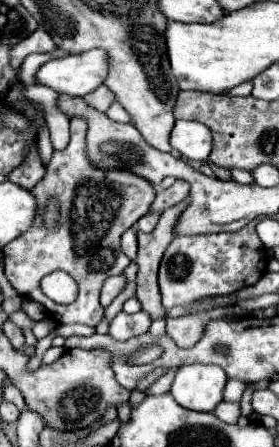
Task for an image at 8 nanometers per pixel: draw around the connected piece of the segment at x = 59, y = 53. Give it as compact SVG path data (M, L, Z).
M56 49L56 51L52 51L52 53L34 53L34 55L28 55L28 57L24 59L22 67L20 67L18 81L20 81L22 85L36 85L36 83L38 83L38 81L36 81L38 69L40 69L46 61L58 59L58 57L66 57L66 55L70 55L70 53L66 53L64 49Z

